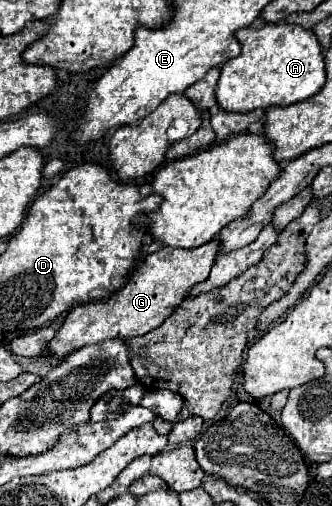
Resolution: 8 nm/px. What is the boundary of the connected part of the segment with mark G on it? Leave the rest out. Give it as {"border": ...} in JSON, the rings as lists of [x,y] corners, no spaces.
{"border":[[[210,240],[198,248],[172,248],[172,246],[164,246],[162,250],[158,252],[152,252],[148,254],[142,264],[132,272],[132,276],[128,278],[126,286],[120,288],[118,292],[114,292],[108,300],[98,300],[98,302],[90,302],[90,304],[84,304],[84,306],[76,306],[68,312],[68,316],[64,318],[62,326],[58,328],[56,336],[48,342],[48,358],[64,358],[68,356],[72,350],[78,350],[82,346],[88,346],[88,344],[102,344],[106,340],[112,340],[112,338],[134,338],[134,336],[144,336],[146,332],[158,328],[176,308],[178,304],[186,298],[186,292],[198,284],[198,282],[204,282],[210,274],[210,268],[216,260],[216,254],[218,254],[218,240]]]}

